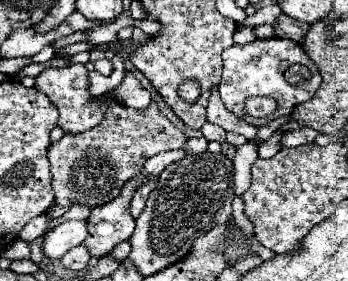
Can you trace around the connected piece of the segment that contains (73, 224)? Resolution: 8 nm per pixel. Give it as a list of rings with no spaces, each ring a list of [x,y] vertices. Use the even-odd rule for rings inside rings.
[[[69,220],[59,224],[45,236],[43,254],[47,258],[61,258],[67,250],[79,246],[87,238],[87,220]]]

